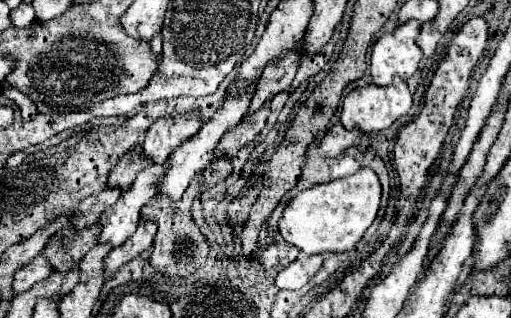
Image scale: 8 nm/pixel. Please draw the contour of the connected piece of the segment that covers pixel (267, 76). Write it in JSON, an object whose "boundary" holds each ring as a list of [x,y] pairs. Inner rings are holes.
{"boundary":[[[299,45],[291,53],[287,53],[281,63],[267,65],[261,79],[259,79],[259,83],[257,83],[257,89],[253,93],[247,115],[253,115],[257,109],[263,107],[263,103],[271,101],[277,93],[287,91],[293,77],[295,77],[297,67],[299,67]]]}

